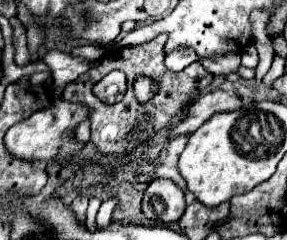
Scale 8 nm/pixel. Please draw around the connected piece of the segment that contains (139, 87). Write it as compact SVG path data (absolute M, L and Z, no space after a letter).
M141 75L135 81L135 97L137 97L139 103L147 103L147 101L153 99L153 83L155 83L155 79L145 77L145 75Z

